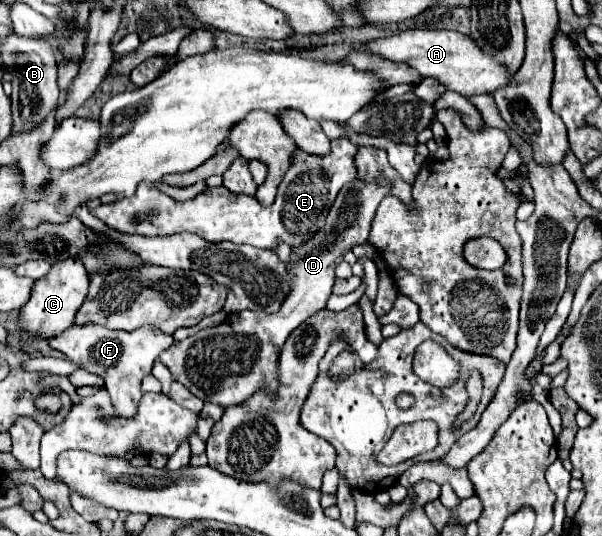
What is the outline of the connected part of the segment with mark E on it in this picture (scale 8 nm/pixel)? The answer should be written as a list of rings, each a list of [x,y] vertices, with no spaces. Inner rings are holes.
[[[346,138],[332,140],[332,152],[326,156],[312,156],[296,148],[290,158],[290,168],[278,184],[276,200],[270,208],[258,204],[256,198],[242,194],[232,194],[224,186],[208,188],[190,202],[174,202],[170,196],[162,194],[156,186],[142,182],[132,198],[116,200],[114,204],[102,204],[92,214],[100,218],[106,226],[122,234],[140,234],[140,236],[170,236],[176,232],[194,232],[208,242],[230,240],[236,244],[250,244],[256,248],[272,248],[278,238],[288,246],[298,246],[322,228],[326,214],[342,190],[344,184],[356,178],[356,146]]]

